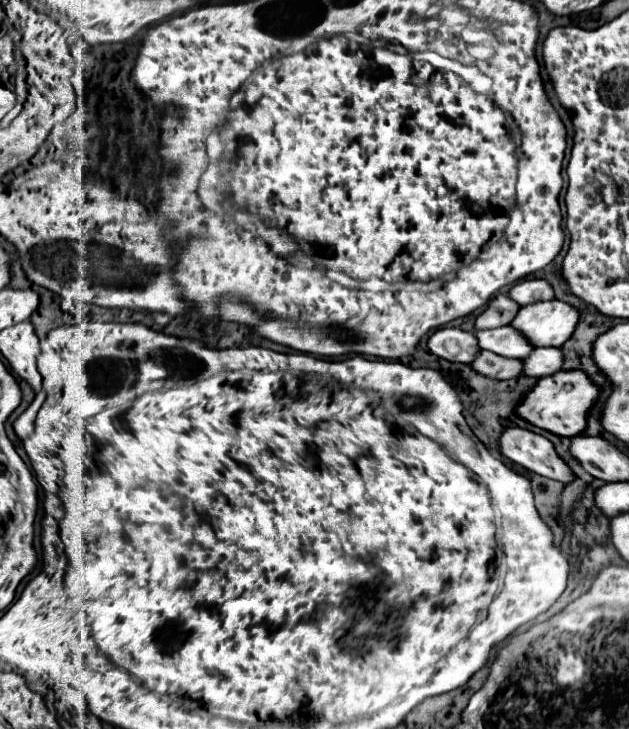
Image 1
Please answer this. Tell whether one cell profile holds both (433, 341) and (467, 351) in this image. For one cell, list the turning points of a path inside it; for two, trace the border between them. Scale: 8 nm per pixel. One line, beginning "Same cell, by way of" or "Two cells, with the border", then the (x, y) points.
Same cell, by way of (453, 335), (462, 340)

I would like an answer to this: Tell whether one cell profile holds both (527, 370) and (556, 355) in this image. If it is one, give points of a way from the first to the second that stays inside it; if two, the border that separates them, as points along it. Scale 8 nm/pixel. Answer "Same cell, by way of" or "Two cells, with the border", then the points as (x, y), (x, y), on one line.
Same cell, by way of (541, 360)

